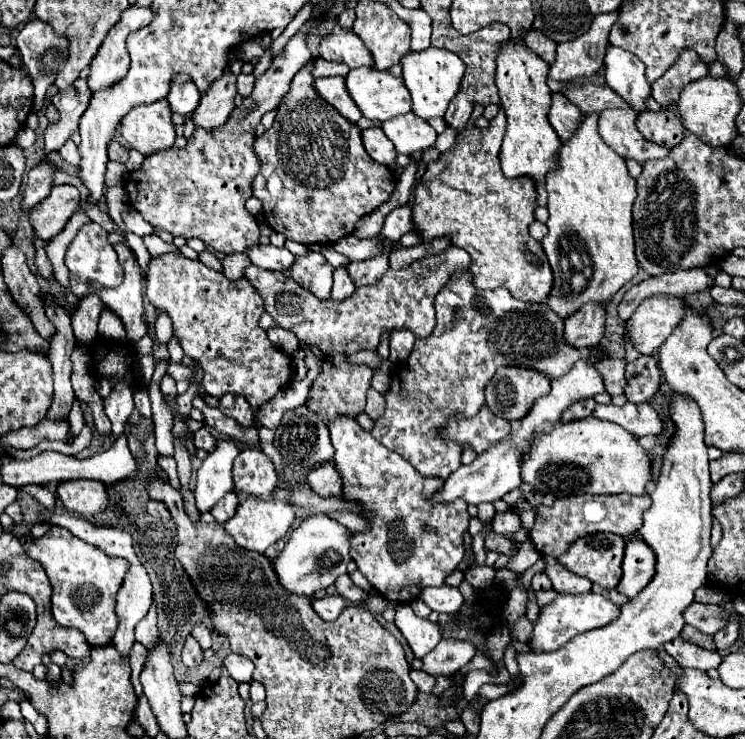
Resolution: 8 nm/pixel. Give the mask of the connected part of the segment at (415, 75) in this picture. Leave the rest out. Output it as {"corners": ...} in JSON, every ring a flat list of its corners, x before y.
{"corners":[[428,47,424,51,408,51,408,55,404,55,400,65,402,65,402,79,408,91,412,93,412,113,416,113,422,119,444,117,450,101,458,93,460,75,464,73,462,59,454,51]]}

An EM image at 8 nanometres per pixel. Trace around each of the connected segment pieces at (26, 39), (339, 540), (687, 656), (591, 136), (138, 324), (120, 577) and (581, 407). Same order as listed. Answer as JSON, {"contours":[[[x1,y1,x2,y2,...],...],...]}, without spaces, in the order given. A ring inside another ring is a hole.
{"contours":[[[32,19,20,29,16,37,16,47,22,55,24,67,30,71,34,81,34,101,30,113,36,113,44,106,46,91,54,83,60,67,64,67,64,59,68,59,68,39,64,39,62,35,56,35,46,21]],[[312,515,312,517,306,517,306,519,300,523,300,527,296,527,296,529,292,531,290,541,286,543,284,551,282,551,282,553,276,557,276,561,272,563,272,567,274,567,274,571,276,571,276,577,280,579,280,585,284,587,284,591,288,591,288,593,292,593,292,595,300,595,300,597,312,599,316,591,334,585,334,581,336,581,340,575,346,573,346,565,348,565,348,561,350,561,350,541,348,541,348,535,350,535,350,529,346,529,344,525,340,525,338,521,334,521,334,519,326,517,326,515],[324,553,330,553,330,557,332,557,332,561,334,561,334,565,332,565,330,569,322,567,322,563,320,563,320,557,322,557]],[[674,639,670,643,664,645,666,653,672,655,680,667,692,667,692,669,700,669,700,671,710,671,714,667,718,667,722,663,722,657,716,651,708,651,702,649,694,643,688,643,684,639]],[[590,113,582,119,576,135,562,143,558,153,560,167,548,175,548,211,550,219,546,221,548,235,542,239,544,253,552,267,554,285,548,293,548,307,556,311,562,319,574,315,584,303,602,303,608,305,614,293,628,283,638,273,638,261,634,257,634,235,632,235,632,203,636,199,636,183,630,177,626,163,616,151,612,151,598,133,596,113]],[[126,243,116,245,116,253,120,259,120,265,124,267,124,283,116,289,100,291,100,299,124,321,128,339,136,343,148,331,142,321,142,313,144,313,144,303,140,295,142,275,136,263,136,255]],[[50,527,40,539,34,539,28,545,26,553,44,567,50,579,50,601,56,623,82,631,82,635,92,647,100,647,112,641,118,627,118,615,114,611,116,593,124,581,130,563,126,559,106,555,98,547,80,541,68,529,62,527]],[[588,399,588,401,578,401,578,403,570,405,570,407,564,411,562,421,564,421,564,423,570,423,570,421,576,421,576,419,584,419,584,417,592,415,594,407,596,407,594,399]]]}

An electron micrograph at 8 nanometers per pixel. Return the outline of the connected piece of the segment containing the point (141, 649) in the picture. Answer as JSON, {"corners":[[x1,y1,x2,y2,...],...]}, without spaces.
{"corners":[[138,642,134,643,130,651,130,655,128,656,131,667,131,682,138,698,143,694,143,688,140,685,139,676,144,668,144,663,146,662,147,656,147,648]]}

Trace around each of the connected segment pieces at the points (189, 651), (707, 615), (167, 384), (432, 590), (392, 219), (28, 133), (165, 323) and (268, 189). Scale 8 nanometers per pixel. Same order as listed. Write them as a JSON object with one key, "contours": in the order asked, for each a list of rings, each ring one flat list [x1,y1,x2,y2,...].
{"contours":[[[190,635,186,641,186,647,182,649,182,663,186,667,198,667,202,663,202,649,198,645,198,641]],[[692,603,684,611,684,621,696,629,700,629,706,635,716,635,720,629,726,627,728,623,728,613,720,609,718,605,702,605,702,603]],[[166,375,166,377,162,379,162,383,160,383,160,391,162,391,164,401,168,403,170,397,176,397,176,381,174,381,170,375]],[[442,585,442,587,426,587,422,593,420,593,420,599,432,609,432,611,438,611,438,613,456,613,462,605,462,595,456,587,448,587,448,585]],[[402,205,402,207,396,207,384,221,384,227,382,227,382,235,392,239,392,241,398,241,404,233,412,231,412,211,408,205]],[[22,127,22,131,16,135,14,141,16,141,22,149,28,149,28,147,34,145,34,141,36,141,36,133,34,133,30,127]],[[158,313,158,319,156,319,156,325,154,325,154,339,160,343,160,345,168,345,168,341,172,339,172,323,168,319,166,313]],[[314,59,294,75,290,91,276,109,274,125,262,137,256,137,254,151,260,161,260,171,252,181,252,195,262,201,268,225,286,239,298,243,332,245,334,241,354,233,354,225,360,217,372,213,384,201,388,201,396,187,396,177,386,165,378,165,366,155,358,125,348,123,348,119,344,119,326,99,316,95,316,89,312,87,312,69]]]}

